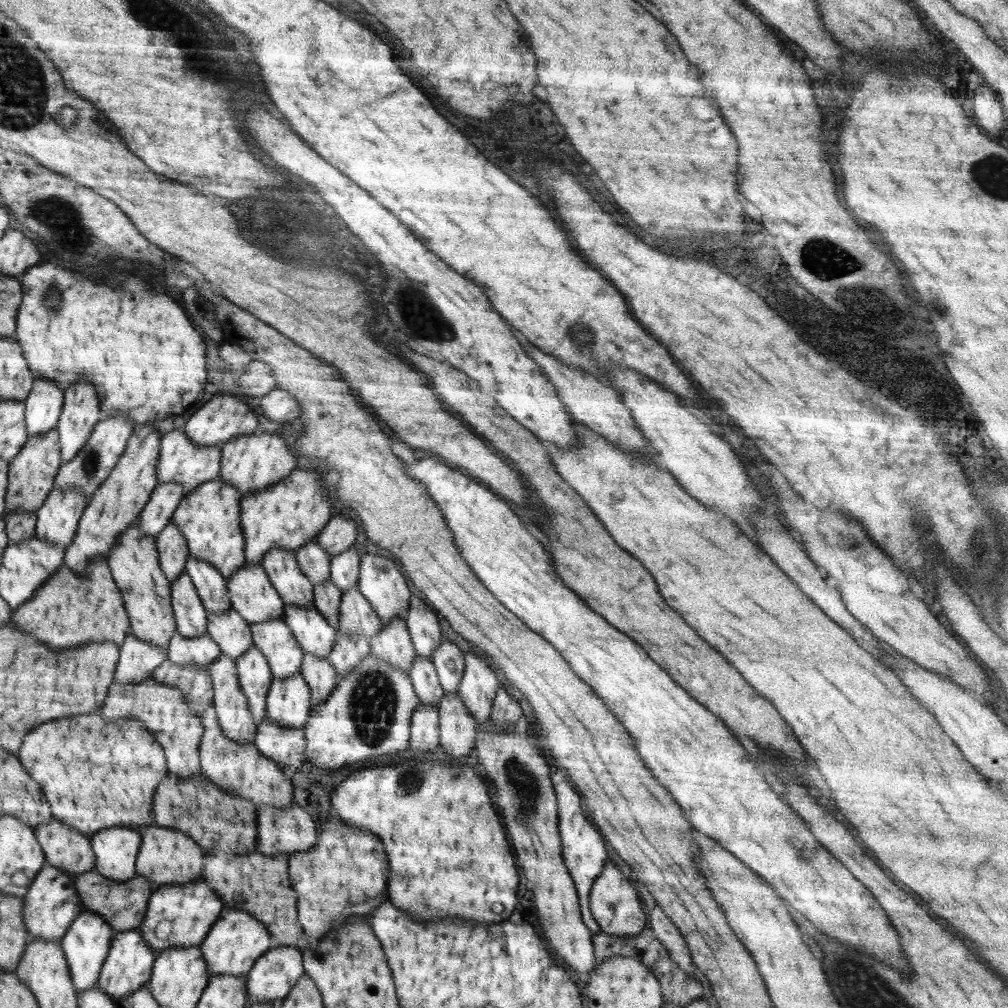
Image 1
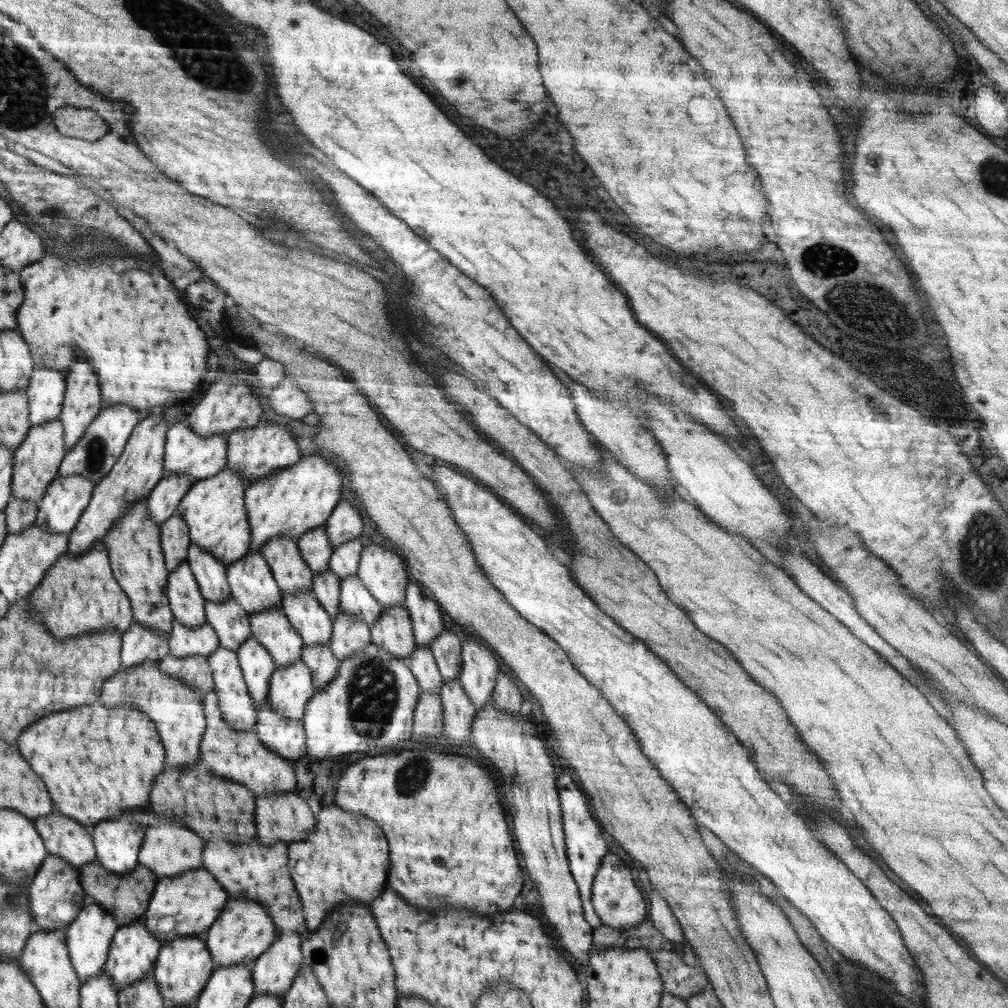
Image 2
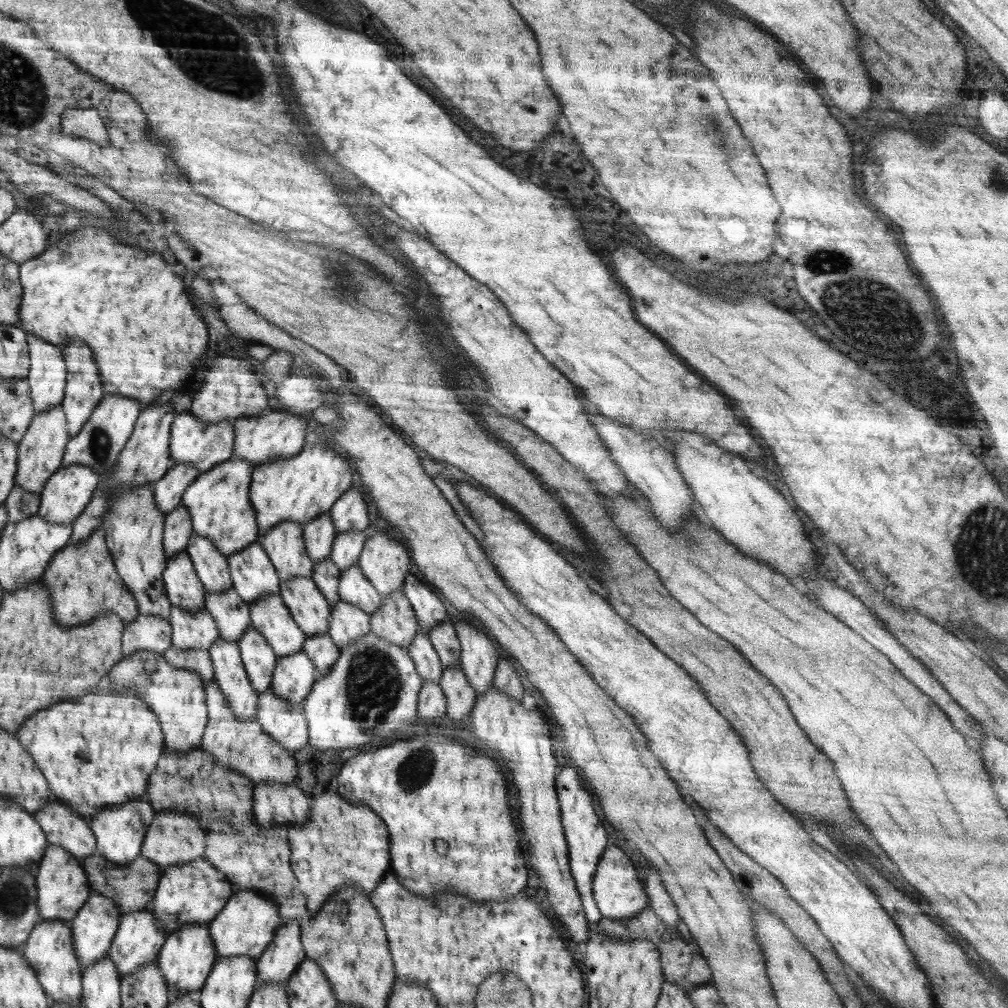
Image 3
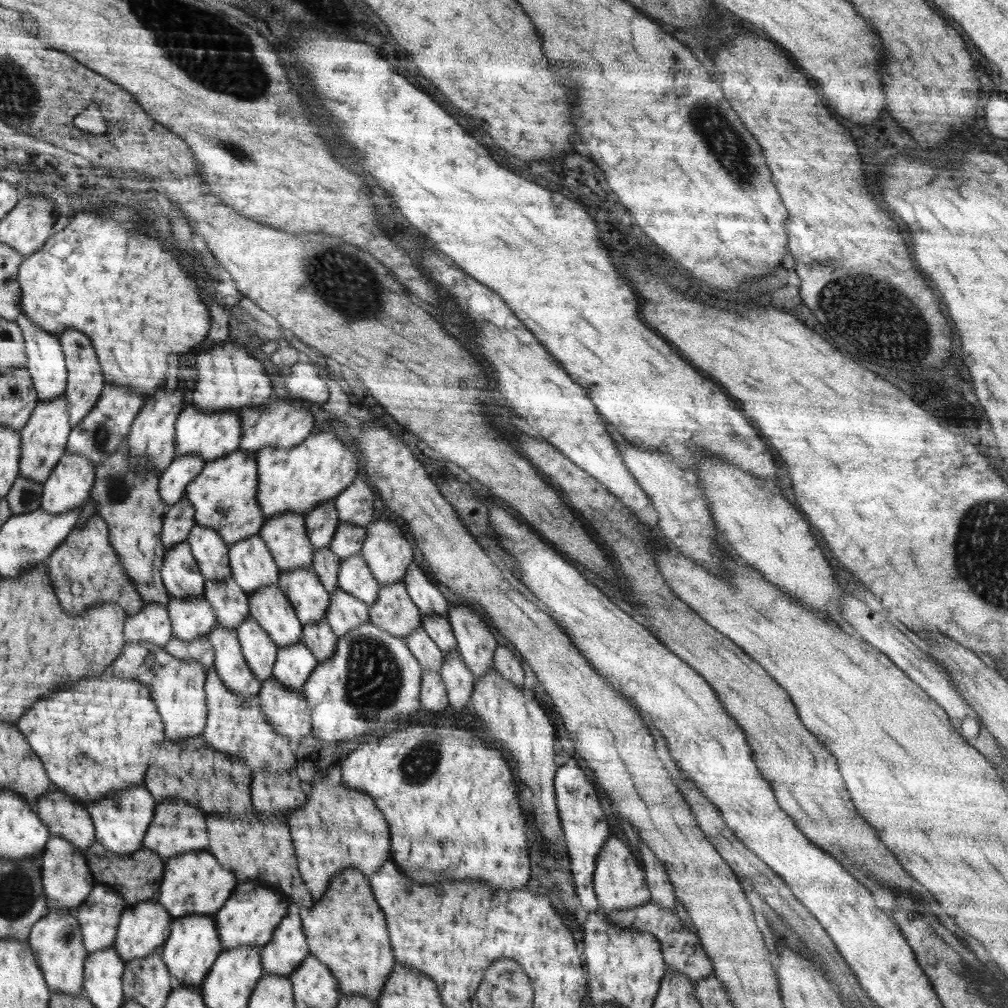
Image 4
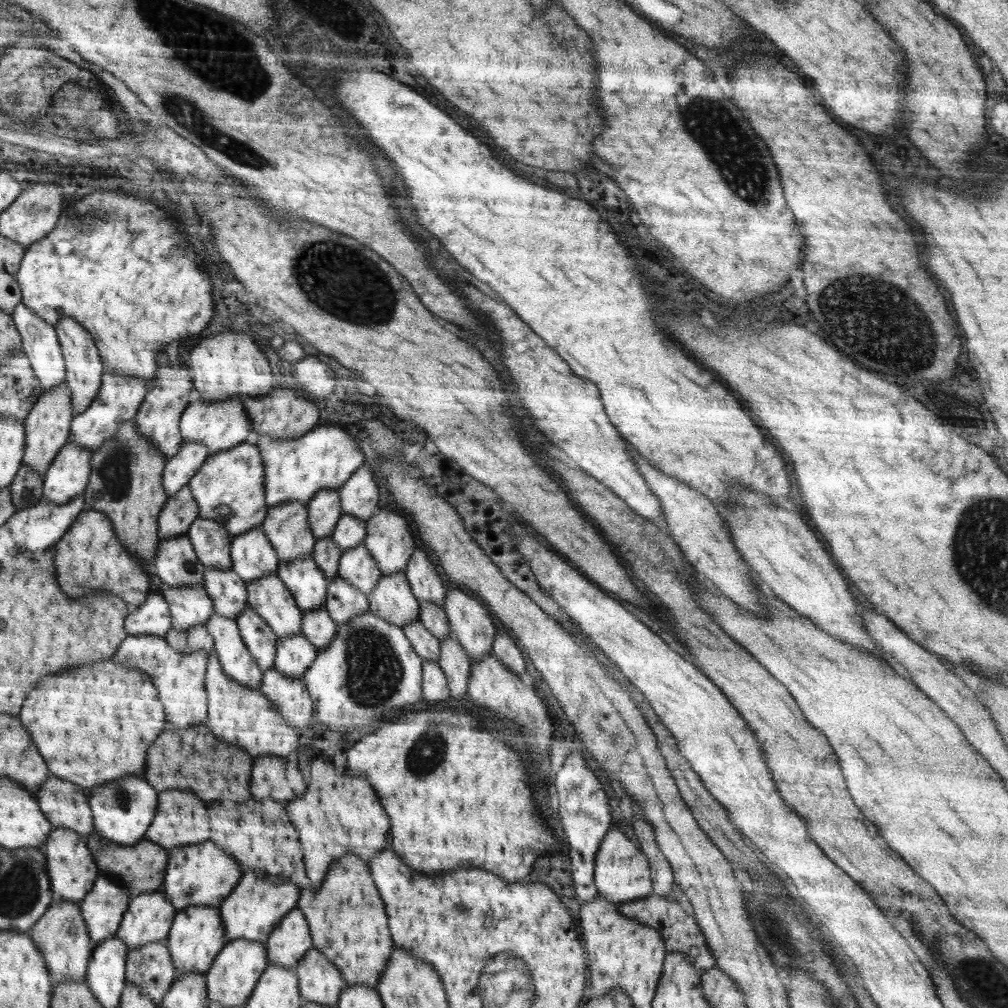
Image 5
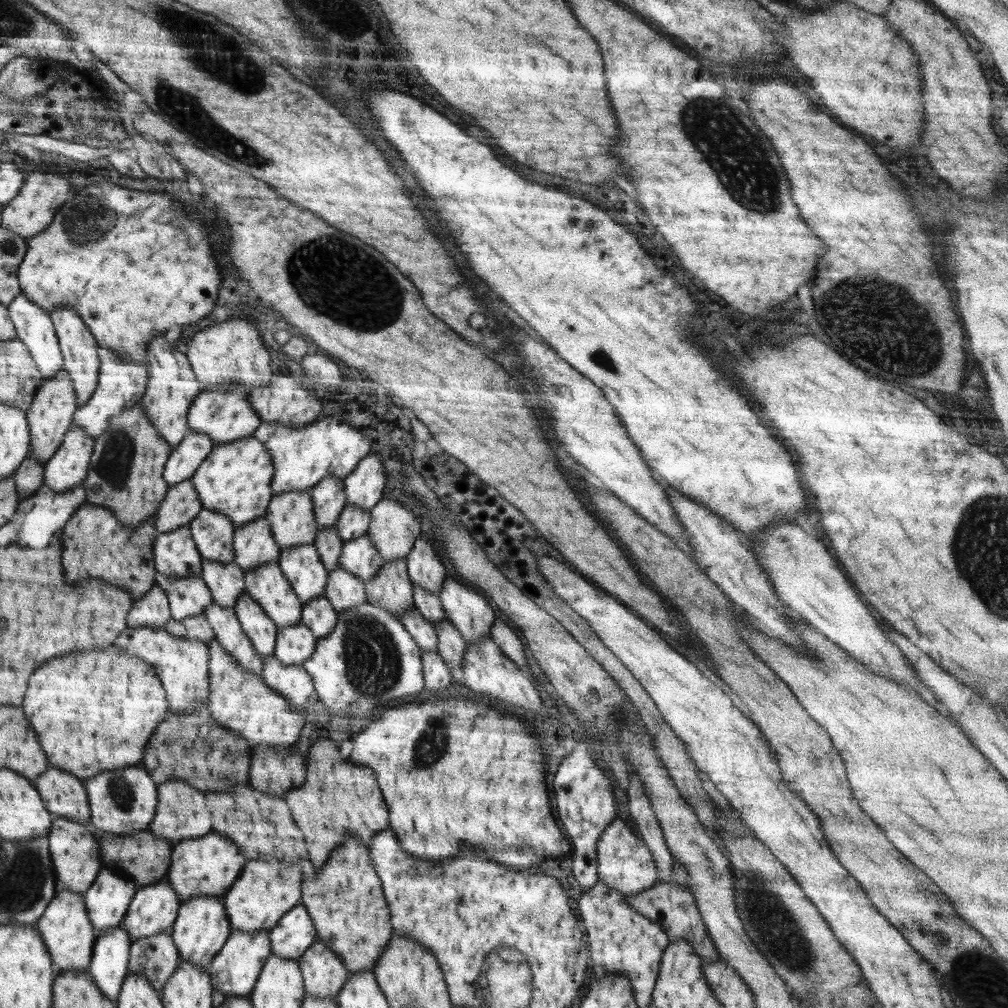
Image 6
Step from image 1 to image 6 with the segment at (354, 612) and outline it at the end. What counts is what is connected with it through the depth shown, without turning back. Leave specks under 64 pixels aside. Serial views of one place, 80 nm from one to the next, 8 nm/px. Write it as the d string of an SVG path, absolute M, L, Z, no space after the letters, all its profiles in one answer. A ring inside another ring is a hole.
M367 532L342 545L339 566L362 579L364 584L371 581L384 563L385 560L377 551L376 545Z

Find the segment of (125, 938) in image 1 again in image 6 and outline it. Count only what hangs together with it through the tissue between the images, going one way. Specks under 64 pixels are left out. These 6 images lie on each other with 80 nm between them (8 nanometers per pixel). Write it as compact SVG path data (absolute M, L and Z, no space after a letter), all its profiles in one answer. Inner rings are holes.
M168 881L141 886L135 898L132 899L131 910L127 912L127 916L125 916L120 927L127 930L131 939L158 935L159 932L174 926L180 906L182 906L182 902Z

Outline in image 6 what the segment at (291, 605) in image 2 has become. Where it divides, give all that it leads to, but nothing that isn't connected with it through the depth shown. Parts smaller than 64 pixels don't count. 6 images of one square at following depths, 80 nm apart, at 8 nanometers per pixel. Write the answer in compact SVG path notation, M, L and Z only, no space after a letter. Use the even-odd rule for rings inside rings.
M315 543L284 549L277 561L302 604L320 596L330 572L321 560Z

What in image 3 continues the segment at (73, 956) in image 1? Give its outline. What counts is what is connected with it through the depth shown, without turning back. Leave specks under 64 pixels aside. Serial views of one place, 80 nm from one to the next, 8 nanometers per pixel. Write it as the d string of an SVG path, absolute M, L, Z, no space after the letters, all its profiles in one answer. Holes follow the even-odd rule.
M92 891L92 900L84 903L69 923L75 937L75 953L80 956L81 967L86 968L110 954L122 913L115 901Z

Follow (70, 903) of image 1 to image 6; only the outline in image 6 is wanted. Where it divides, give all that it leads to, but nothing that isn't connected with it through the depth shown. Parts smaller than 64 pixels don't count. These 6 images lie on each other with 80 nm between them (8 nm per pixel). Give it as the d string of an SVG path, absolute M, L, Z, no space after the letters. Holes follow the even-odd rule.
M56 818L52 831L48 834L50 851L55 866L55 885L58 891L72 891L84 894L100 872L98 844L86 826L72 820Z

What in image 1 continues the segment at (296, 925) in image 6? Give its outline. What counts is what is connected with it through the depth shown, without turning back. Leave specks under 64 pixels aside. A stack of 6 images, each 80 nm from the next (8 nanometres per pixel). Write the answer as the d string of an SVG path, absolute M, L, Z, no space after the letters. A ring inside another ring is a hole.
M294 944L280 948L273 946L246 974L250 1003L277 1006L304 974L303 955Z

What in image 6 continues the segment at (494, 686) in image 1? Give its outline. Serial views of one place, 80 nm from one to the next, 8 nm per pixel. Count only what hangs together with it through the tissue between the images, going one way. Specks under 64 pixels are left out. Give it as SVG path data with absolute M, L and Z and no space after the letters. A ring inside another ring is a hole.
M447 577L438 595L445 616L461 632L468 645L490 637L491 626L497 616L480 592Z

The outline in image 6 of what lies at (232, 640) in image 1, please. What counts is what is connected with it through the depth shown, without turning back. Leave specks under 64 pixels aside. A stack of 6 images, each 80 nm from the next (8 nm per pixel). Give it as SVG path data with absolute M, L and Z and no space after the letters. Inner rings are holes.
M203 559L203 581L210 589L213 603L234 609L236 600L246 590L246 575L235 563Z

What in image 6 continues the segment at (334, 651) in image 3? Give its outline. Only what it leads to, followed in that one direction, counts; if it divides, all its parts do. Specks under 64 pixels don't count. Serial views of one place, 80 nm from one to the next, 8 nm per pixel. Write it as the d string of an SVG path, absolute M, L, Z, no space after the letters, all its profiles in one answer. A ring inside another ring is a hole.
M324 593L313 599L303 604L301 621L318 640L334 630L338 615Z

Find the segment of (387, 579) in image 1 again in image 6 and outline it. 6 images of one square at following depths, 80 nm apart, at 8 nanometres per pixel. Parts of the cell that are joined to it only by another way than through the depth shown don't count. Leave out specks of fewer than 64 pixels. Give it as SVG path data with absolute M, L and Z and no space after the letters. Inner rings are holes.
M385 498L371 508L368 536L386 561L395 561L410 554L422 534L420 520L400 502Z

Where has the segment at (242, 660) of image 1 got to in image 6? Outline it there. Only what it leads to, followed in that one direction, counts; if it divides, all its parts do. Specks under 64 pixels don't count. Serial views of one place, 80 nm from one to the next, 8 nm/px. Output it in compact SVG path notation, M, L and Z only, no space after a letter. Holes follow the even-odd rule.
M245 590L236 600L235 612L239 617L241 627L252 640L257 653L264 660L274 655L276 635L275 621L271 619L259 604Z

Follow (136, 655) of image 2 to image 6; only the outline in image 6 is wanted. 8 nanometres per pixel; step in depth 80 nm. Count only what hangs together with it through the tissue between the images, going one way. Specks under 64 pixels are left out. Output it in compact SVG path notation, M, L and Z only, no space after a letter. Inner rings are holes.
M155 585L146 595L134 600L134 606L127 616L127 626L162 627L171 619L171 610L167 594Z

